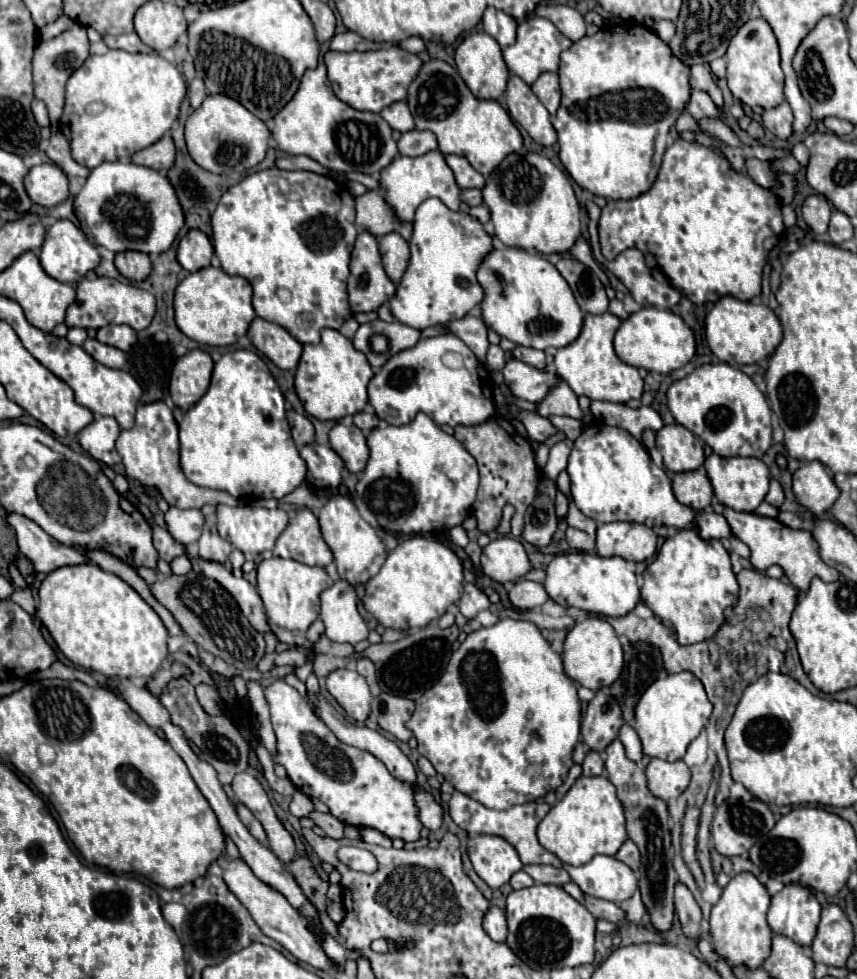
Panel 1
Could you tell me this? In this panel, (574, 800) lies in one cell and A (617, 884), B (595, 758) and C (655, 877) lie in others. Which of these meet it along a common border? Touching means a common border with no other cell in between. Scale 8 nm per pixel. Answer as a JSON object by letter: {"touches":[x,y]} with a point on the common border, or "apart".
{"A":{"touches":[589,859]},"B":{"touches":[593,776]},"C":{"touches":[620,803]}}

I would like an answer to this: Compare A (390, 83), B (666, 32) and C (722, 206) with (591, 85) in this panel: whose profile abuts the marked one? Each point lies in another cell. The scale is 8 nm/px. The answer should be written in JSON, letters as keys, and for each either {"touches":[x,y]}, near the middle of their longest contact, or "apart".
{"A":"apart","B":{"touches":[659,37]},"C":{"touches":[650,186]}}

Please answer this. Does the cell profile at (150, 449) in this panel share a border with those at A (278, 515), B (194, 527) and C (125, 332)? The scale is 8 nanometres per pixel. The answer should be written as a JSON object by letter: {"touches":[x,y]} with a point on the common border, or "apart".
{"A":{"touches":[227,505]},"B":{"touches":[187,508]},"C":"apart"}

